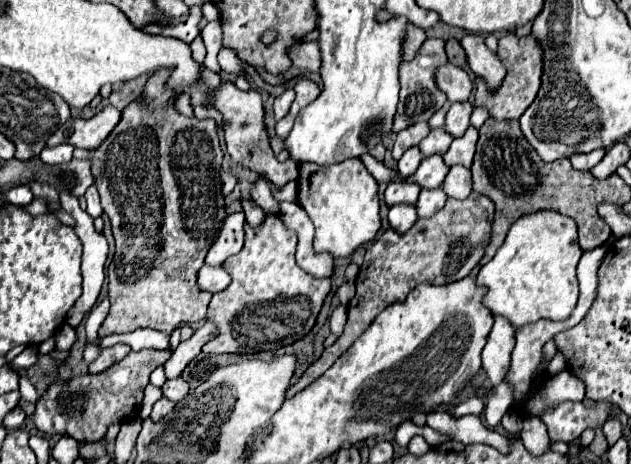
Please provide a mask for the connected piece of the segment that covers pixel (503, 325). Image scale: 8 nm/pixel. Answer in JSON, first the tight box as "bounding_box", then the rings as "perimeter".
{"bounding_box":[481,316,515,384],"perimeter":[[[495,316],[493,330],[481,352],[483,370],[487,372],[491,384],[501,384],[503,376],[509,368],[509,360],[511,360],[511,352],[513,352],[513,332],[515,332],[515,328],[511,326],[511,322],[507,318]]]}

